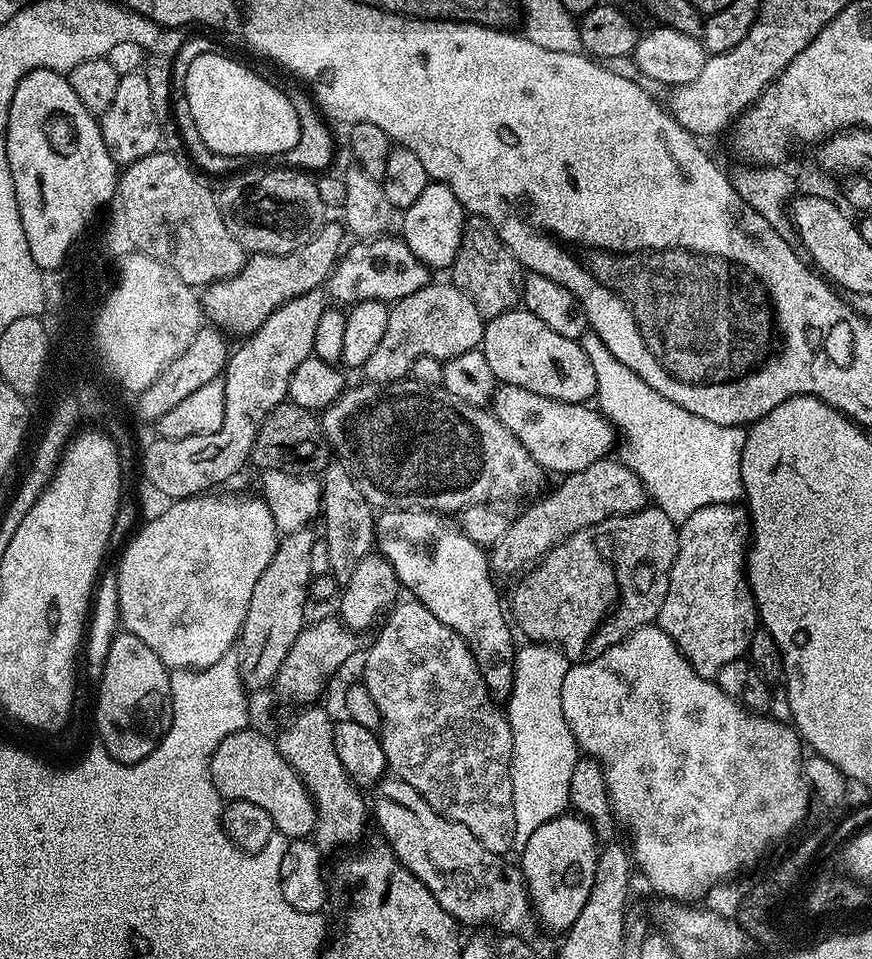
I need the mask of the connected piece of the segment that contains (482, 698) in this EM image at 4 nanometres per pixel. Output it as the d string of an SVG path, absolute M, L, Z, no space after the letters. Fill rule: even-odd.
M408 598L405 604L403 602L397 603L387 613L383 624L384 629L377 634L376 641L373 642L372 649L369 650L368 657L364 660L362 683L366 686L366 690L370 690L370 698L374 698L374 706L378 706L380 728L382 729L379 738L381 746L384 747L384 756L388 760L388 768L391 771L396 771L393 773L399 779L404 780L410 786L414 786L414 790L418 790L418 794L422 794L422 798L426 798L426 802L430 802L432 809L442 813L447 820L453 820L462 826L466 826L466 830L470 830L470 834L474 834L474 838L478 838L483 844L496 849L497 852L501 854L511 853L514 834L516 833L514 798L512 797L512 731L507 715L502 711L501 705L499 708L495 704L497 701L494 699L493 693L489 692L486 682L478 670L474 654L457 632L450 630L450 626L438 622L438 618L434 618L434 614L430 614L430 610L426 610L426 606L422 606L420 601L415 598Z

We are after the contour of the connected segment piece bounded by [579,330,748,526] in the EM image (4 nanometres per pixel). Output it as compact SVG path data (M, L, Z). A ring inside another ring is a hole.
M590 330L579 339L582 350L586 350L586 358L590 358L590 366L594 366L596 379L595 399L600 400L598 411L612 423L613 428L622 437L618 444L620 463L637 476L642 482L645 492L654 501L655 507L664 511L676 525L682 525L694 510L702 510L702 506L711 504L734 504L744 496L744 487L740 471L742 470L742 446L746 446L747 431L740 426L718 426L718 422L706 422L706 418L698 418L698 414L690 414L690 410L682 410L670 398L662 398L654 386L646 386L630 366L622 366L598 334Z

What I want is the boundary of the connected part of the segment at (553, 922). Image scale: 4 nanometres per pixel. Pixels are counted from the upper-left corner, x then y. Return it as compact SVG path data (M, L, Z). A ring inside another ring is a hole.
M579 814L555 816L530 834L530 842L524 844L519 856L518 867L524 875L536 919L549 933L567 933L568 928L574 926L574 918L582 914L582 906L586 906L586 898L590 898L594 886L600 853L592 825Z

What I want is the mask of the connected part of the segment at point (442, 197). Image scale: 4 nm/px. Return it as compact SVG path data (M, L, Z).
M439 182L429 183L428 191L424 192L420 200L414 202L412 206L403 209L402 216L404 221L398 229L399 235L406 242L406 246L414 250L416 257L428 265L429 269L451 269L458 254L458 246L462 242L466 219L464 207L454 200L454 190Z

